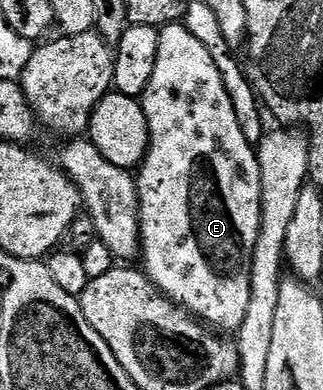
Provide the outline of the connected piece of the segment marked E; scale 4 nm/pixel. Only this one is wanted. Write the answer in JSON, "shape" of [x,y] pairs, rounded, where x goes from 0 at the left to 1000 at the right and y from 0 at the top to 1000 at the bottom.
{"shape":[[[570,59],[517,62],[492,79],[492,138],[480,149],[480,190],[467,190],[467,210],[455,210],[455,231],[430,251],[437,279],[449,287],[461,326],[461,382],[421,444],[424,536],[437,544],[437,641],[430,649],[443,695],[464,726],[498,749],[514,767],[548,779],[551,787],[585,800],[588,808],[632,826],[650,844],[681,846],[687,854],[721,856],[746,838],[752,815],[765,810],[765,774],[777,759],[777,672],[796,603],[808,587],[808,449],[802,415],[786,372],[755,349],[728,297],[728,277],[703,231],[693,228],[690,200],[678,177],[656,156],[641,121],[628,118],[576,72]]]}

